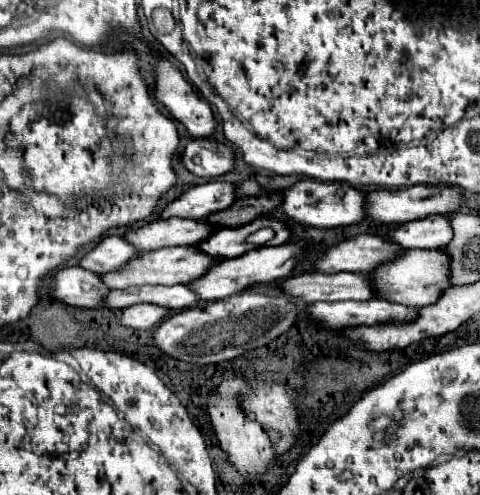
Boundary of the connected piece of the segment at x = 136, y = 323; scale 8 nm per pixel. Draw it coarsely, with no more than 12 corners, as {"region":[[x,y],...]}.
{"region":[[134,304],[120,324],[152,330],[170,314],[156,304]]}

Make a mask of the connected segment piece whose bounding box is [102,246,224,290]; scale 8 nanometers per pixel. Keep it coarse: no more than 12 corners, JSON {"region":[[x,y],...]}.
{"region":[[160,248],[114,274],[110,288],[190,284],[224,258]]}

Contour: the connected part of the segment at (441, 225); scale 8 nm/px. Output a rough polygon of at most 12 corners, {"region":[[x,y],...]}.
{"region":[[426,216],[396,228],[404,248],[444,248],[454,232],[446,216]]}

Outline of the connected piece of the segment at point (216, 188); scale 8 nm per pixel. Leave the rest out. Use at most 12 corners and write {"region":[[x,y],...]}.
{"region":[[214,180],[168,204],[162,218],[202,220],[236,200],[236,184]]}

